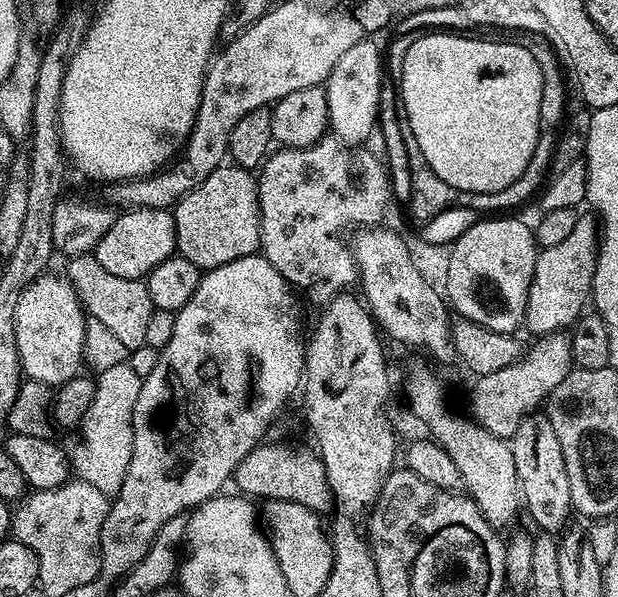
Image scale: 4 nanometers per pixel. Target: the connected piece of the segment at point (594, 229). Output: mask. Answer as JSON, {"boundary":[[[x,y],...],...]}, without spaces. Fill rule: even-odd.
{"boundary":[[[579,216],[575,229],[557,247],[548,247],[539,252],[538,262],[534,268],[534,278],[528,291],[524,322],[525,328],[530,328],[534,335],[569,330],[582,316],[591,300],[594,272],[598,262],[600,229],[595,218],[590,217]]]}

